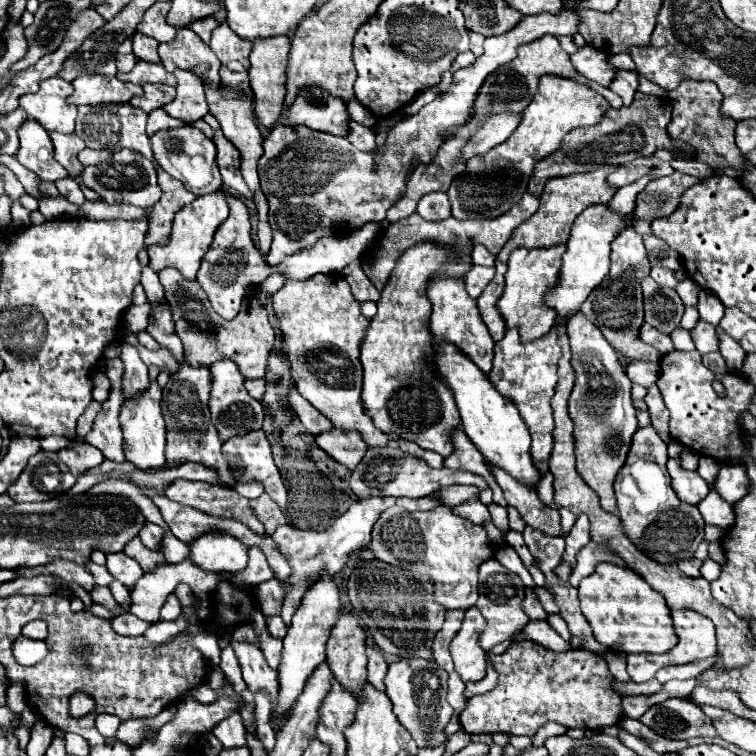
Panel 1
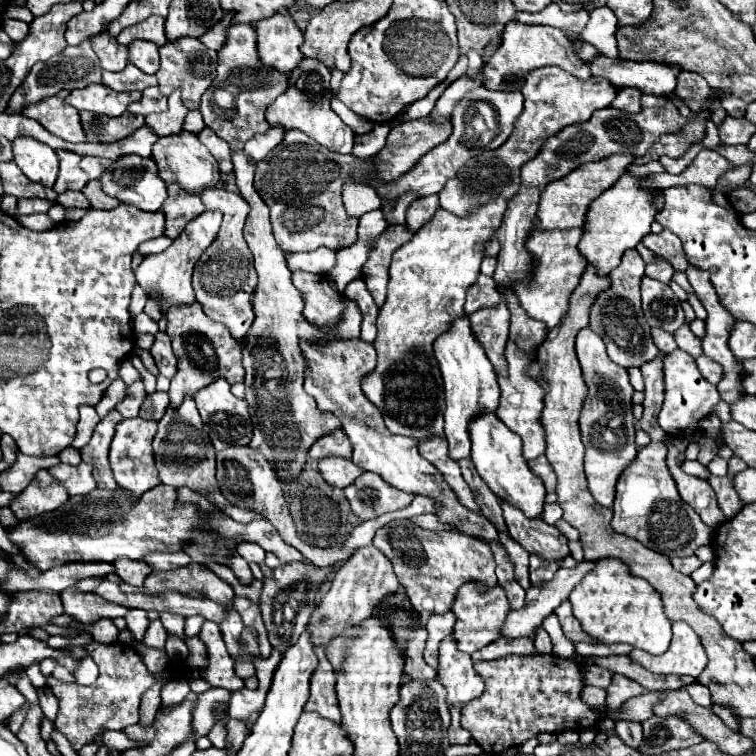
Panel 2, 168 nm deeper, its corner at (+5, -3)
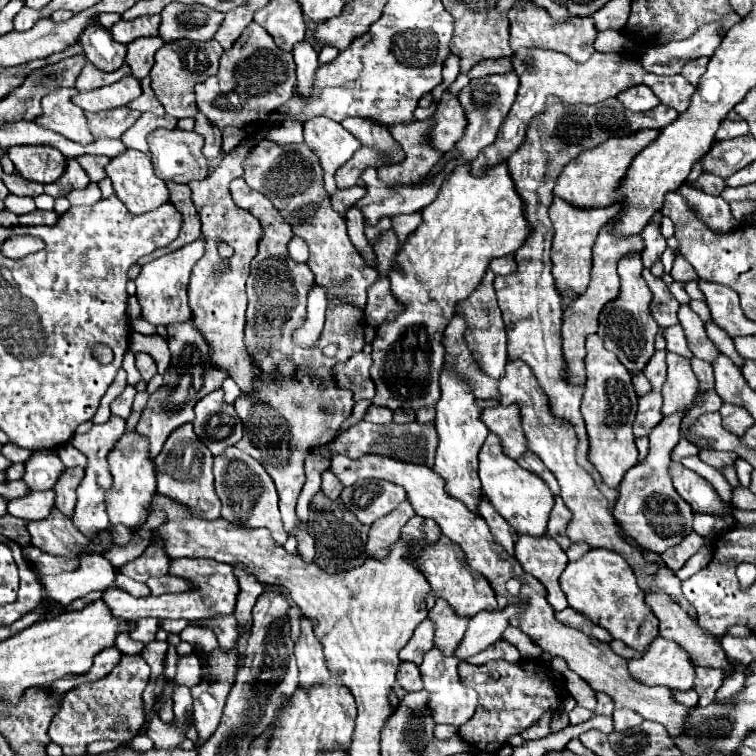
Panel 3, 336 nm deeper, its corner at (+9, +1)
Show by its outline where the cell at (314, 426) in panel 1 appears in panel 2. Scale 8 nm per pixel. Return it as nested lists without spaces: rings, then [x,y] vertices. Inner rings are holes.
[[[335,430],[335,434],[319,438],[313,444],[313,448],[309,450],[311,460],[321,460],[321,458],[327,458],[327,456],[351,460],[351,442],[347,442],[347,436],[343,436],[343,430]]]

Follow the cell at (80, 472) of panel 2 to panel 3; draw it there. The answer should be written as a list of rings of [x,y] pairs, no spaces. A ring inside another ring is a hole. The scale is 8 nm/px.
[[[75,466],[75,468],[67,468],[57,484],[53,486],[53,492],[55,492],[55,506],[65,514],[65,516],[73,516],[73,508],[75,508],[75,502],[77,502],[77,486],[83,478],[83,468]]]

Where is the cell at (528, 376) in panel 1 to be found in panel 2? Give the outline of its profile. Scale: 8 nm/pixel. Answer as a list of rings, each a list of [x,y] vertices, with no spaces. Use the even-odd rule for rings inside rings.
[[[507,342],[505,348],[505,358],[509,362],[509,378],[501,378],[499,376],[499,386],[501,386],[501,400],[499,400],[499,408],[495,412],[495,416],[499,416],[501,422],[505,422],[505,426],[509,430],[513,430],[515,434],[521,436],[523,440],[523,458],[525,460],[533,460],[537,456],[541,456],[545,452],[545,430],[539,422],[541,410],[543,410],[543,388],[539,384],[539,380],[529,378],[527,366],[533,362],[525,352],[521,352],[513,342]]]

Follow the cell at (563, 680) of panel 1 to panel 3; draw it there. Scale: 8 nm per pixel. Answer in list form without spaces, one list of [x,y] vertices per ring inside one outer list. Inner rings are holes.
[[[527,658],[521,662],[493,660],[481,666],[461,662],[459,676],[479,694],[479,706],[473,718],[459,728],[459,736],[477,750],[486,746],[485,751],[497,753],[511,736],[531,728],[545,712],[557,712],[563,706],[563,698],[551,678],[551,668],[547,668],[541,658]]]

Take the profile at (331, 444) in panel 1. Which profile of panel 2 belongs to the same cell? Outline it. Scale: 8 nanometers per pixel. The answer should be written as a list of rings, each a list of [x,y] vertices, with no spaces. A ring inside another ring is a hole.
[[[323,458],[319,460],[317,468],[323,480],[327,480],[327,484],[335,488],[349,486],[361,474],[361,470],[351,460],[345,460],[345,458]]]

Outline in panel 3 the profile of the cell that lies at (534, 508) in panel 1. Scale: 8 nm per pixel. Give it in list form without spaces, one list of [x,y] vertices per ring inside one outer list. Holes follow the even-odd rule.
[[[517,534],[515,542],[515,558],[521,562],[523,570],[533,574],[547,590],[547,602],[555,610],[567,608],[567,598],[559,588],[559,576],[567,566],[567,554],[561,544],[543,534],[539,538],[529,534]]]

